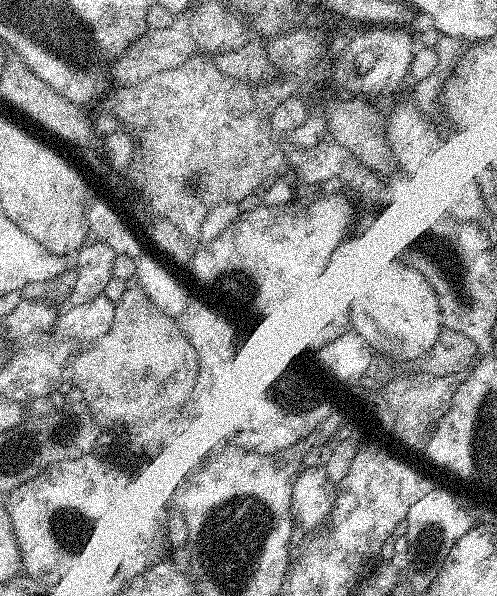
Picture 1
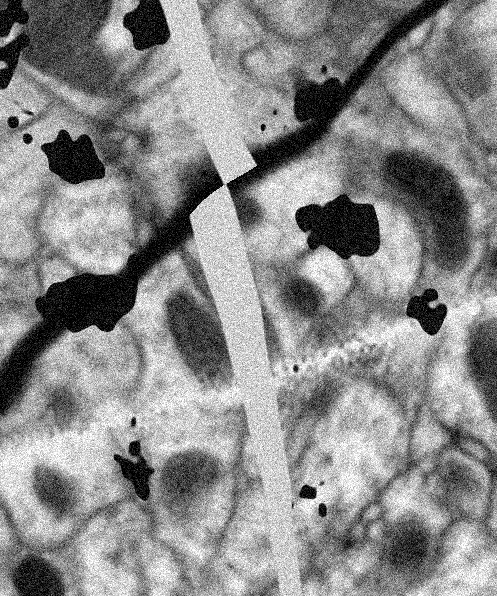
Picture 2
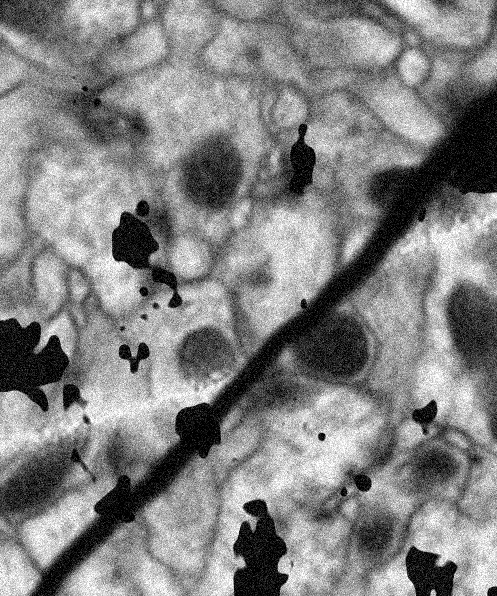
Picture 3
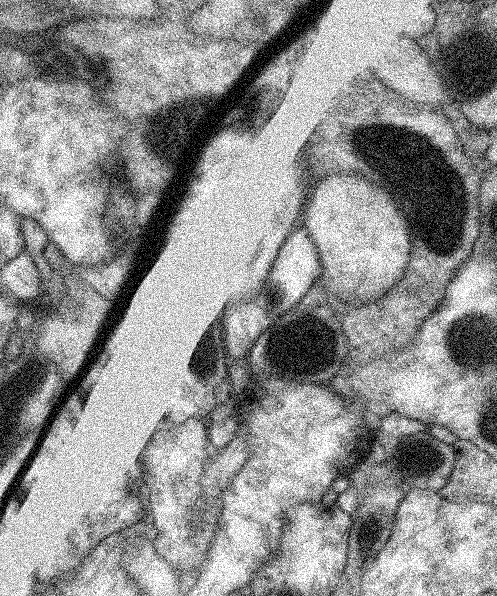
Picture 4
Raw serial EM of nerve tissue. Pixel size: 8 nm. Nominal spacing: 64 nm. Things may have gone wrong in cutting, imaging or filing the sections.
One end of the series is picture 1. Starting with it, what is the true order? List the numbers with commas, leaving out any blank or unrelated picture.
1, 2, 3, 4

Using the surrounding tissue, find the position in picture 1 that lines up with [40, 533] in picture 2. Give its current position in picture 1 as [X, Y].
[50, 568]

